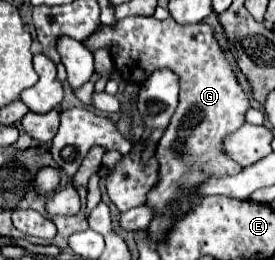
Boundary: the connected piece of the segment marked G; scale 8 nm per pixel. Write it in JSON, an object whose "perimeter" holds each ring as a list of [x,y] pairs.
{"perimeter":[[[127,16],[111,26],[99,26],[83,46],[91,52],[101,48],[109,50],[117,72],[133,84],[143,84],[153,70],[159,68],[169,68],[179,76],[179,106],[157,144],[157,184],[149,190],[145,202],[145,206],[153,208],[153,218],[145,232],[151,242],[159,244],[175,222],[199,204],[199,190],[207,178],[223,178],[241,170],[241,166],[225,154],[223,140],[245,124],[245,114],[251,108],[249,94],[241,88],[213,26],[205,22],[179,26],[171,16],[167,20]]]}

